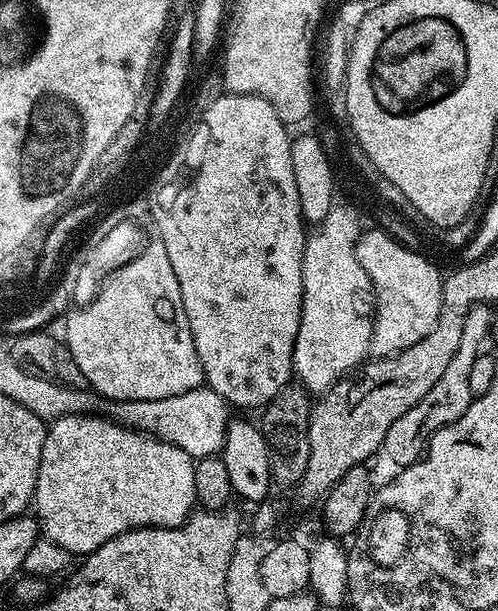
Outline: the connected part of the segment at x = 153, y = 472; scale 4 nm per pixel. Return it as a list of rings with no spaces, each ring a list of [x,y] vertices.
[[[73,414],[63,418],[55,418],[49,423],[44,448],[40,456],[40,468],[38,469],[38,479],[34,489],[34,500],[32,503],[33,513],[36,515],[41,533],[52,544],[64,548],[67,555],[85,556],[91,554],[97,546],[112,540],[117,534],[123,534],[129,530],[136,530],[139,526],[180,526],[190,517],[195,509],[196,501],[193,486],[193,472],[195,459],[188,456],[180,448],[172,444],[160,441],[150,434],[139,434],[136,430],[130,430],[127,426],[120,426],[116,422],[110,421],[105,416],[95,416],[92,414]]]

